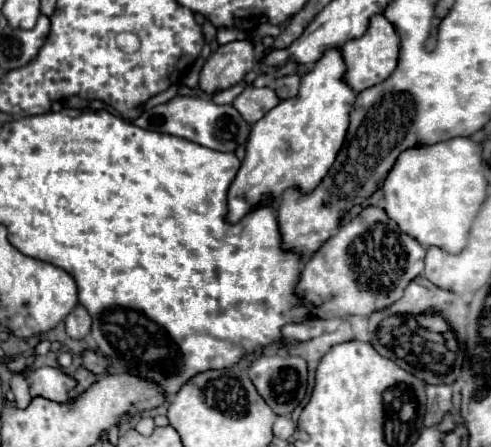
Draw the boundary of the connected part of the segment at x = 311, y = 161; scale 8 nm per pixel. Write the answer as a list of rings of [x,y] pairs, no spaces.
[[[329,49],[315,63],[313,71],[301,77],[299,95],[293,99],[281,101],[277,107],[273,107],[263,119],[259,119],[251,127],[245,159],[233,179],[233,183],[229,187],[229,195],[227,195],[227,207],[229,207],[227,221],[229,223],[239,223],[249,211],[255,211],[263,203],[265,195],[269,195],[273,201],[277,201],[281,197],[281,191],[285,191],[285,187],[301,187],[301,191],[313,191],[313,187],[317,187],[317,183],[321,183],[321,179],[329,173],[329,169],[345,141],[345,133],[347,133],[347,125],[349,125],[349,111],[355,101],[353,89],[343,83],[343,73],[345,73],[345,63],[343,63],[341,51]]]

